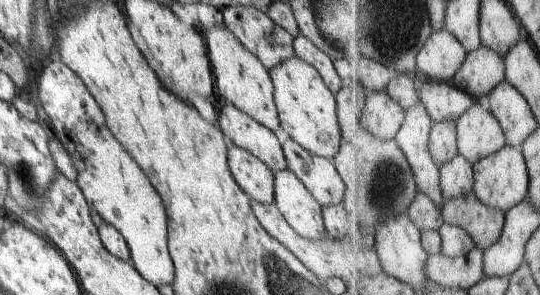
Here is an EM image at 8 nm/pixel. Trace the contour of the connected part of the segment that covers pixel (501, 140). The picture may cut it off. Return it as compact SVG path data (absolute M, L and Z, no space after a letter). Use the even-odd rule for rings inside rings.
M476 102L458 121L460 150L473 165L508 145L506 129L492 109Z

